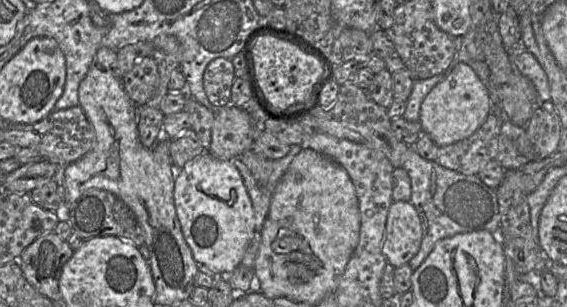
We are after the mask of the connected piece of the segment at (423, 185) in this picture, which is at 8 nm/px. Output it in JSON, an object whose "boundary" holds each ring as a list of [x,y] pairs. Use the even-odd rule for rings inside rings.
{"boundary":[[[414,147],[408,148],[403,168],[411,179],[410,202],[420,217],[423,232],[420,249],[408,263],[413,271],[432,252],[437,241],[443,238],[473,231],[499,231],[501,216],[496,193],[477,175],[464,175],[442,167],[437,161],[426,160]]]}

